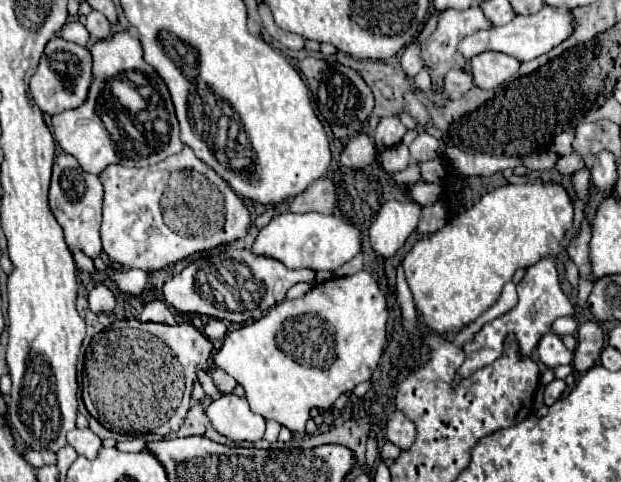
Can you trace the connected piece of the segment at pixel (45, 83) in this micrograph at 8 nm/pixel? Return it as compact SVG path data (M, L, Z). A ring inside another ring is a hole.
M54 38L48 42L42 58L40 58L40 64L38 64L38 70L36 74L32 76L30 80L30 90L32 90L32 98L36 102L36 106L42 110L42 114L46 116L56 116L60 112L66 112L68 108L78 108L80 104L84 104L84 100L88 98L88 88L90 88L90 82L92 82L92 54L88 48L84 46L78 46L78 44L72 44L72 42L66 42L66 40L60 40L60 38ZM56 52L70 52L78 58L78 66L80 66L80 74L70 82L70 88L66 88L66 80L50 68L50 56L54 56Z

